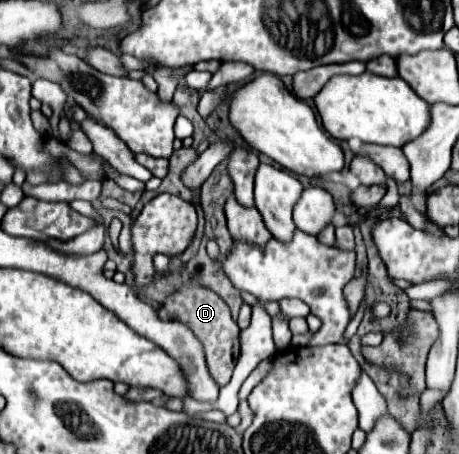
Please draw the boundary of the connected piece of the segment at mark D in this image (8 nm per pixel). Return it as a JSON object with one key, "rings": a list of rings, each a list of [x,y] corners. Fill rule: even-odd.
{"rings":[[[184,284],[180,290],[172,292],[164,300],[164,304],[158,308],[158,316],[162,320],[176,320],[186,324],[204,346],[208,372],[214,378],[214,382],[218,382],[220,388],[230,382],[232,370],[236,366],[236,358],[240,356],[240,328],[232,320],[230,308],[216,292],[212,292],[202,284]]]}

